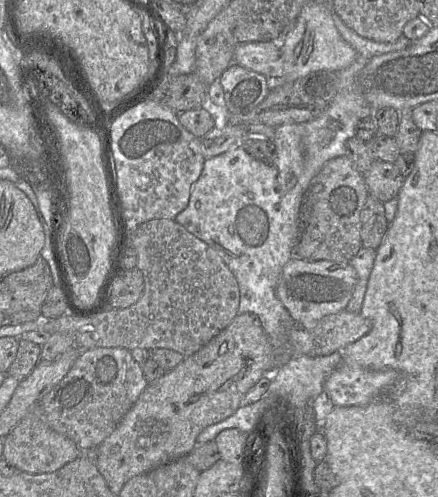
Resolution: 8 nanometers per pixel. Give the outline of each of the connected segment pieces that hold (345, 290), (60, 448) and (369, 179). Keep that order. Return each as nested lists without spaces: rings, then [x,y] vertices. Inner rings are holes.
[[[292,256],[282,269],[276,295],[297,325],[311,329],[323,317],[346,308],[356,283],[357,272],[350,264],[330,260],[308,261]]]
[[[34,413],[28,414],[3,438],[3,459],[18,471],[30,474],[52,473],[81,455],[70,438],[52,430]]]
[[[381,160],[373,161],[364,178],[369,194],[382,203],[398,197],[405,179],[394,163]]]

